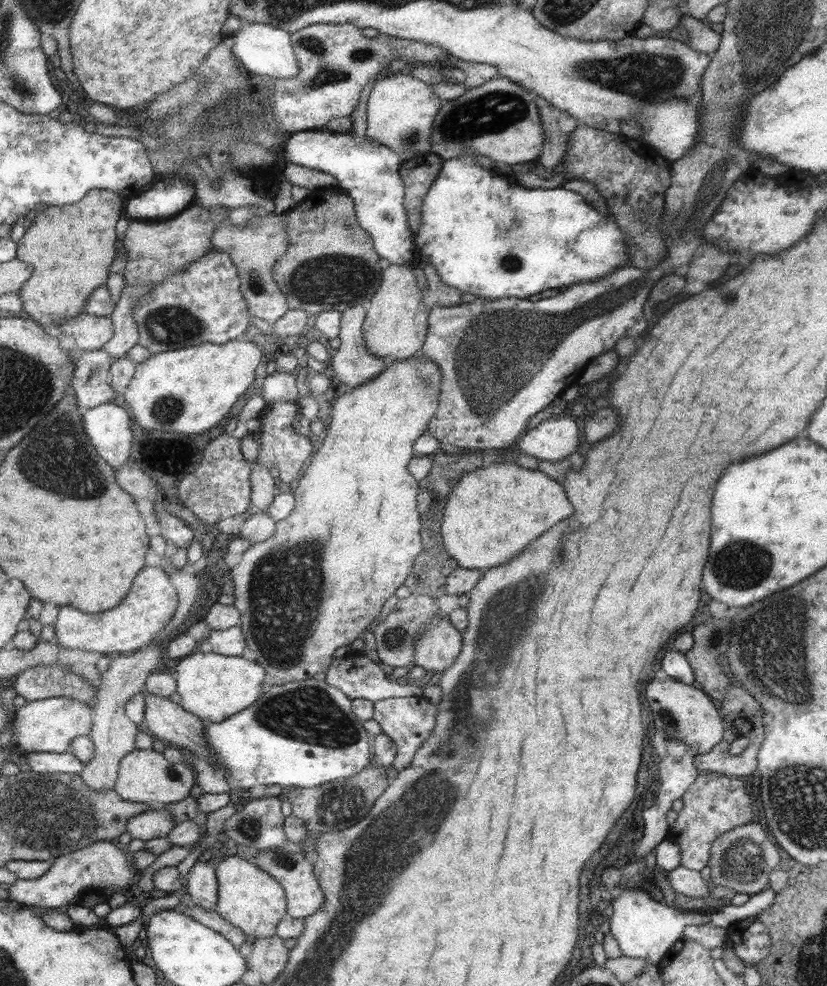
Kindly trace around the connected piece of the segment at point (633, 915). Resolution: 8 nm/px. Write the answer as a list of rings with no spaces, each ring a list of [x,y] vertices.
[[[641,888],[624,889],[618,898],[613,900],[611,906],[613,910],[612,918],[609,920],[611,935],[618,941],[618,946],[622,951],[622,955],[628,956],[628,958],[643,958],[652,965],[658,965],[660,961],[668,956],[667,953],[670,948],[672,948],[678,940],[684,938],[682,932],[684,932],[686,926],[692,926],[692,924],[694,924],[694,926],[706,924],[710,923],[711,920],[711,915],[683,911],[676,906],[669,907],[668,905],[661,904],[654,900],[653,895]]]

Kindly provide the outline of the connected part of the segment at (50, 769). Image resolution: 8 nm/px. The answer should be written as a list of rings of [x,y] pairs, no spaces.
[[[30,753],[28,764],[38,773],[81,775],[87,765],[74,753]]]

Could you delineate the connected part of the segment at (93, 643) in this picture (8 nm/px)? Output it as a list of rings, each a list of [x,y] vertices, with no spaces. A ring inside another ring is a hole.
[[[148,566],[136,578],[136,586],[132,586],[132,594],[126,598],[122,606],[116,610],[98,614],[82,612],[72,606],[62,608],[56,624],[56,635],[60,645],[66,649],[80,649],[98,652],[102,655],[125,655],[140,651],[151,645],[154,636],[172,622],[178,606],[178,594],[170,584],[170,577],[163,566]]]

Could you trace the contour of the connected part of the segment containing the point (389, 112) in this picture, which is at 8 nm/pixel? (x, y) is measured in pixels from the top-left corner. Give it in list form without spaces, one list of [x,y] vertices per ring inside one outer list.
[[[402,72],[384,76],[369,95],[366,137],[383,143],[398,155],[408,150],[417,151],[418,155],[431,153],[431,136],[440,106],[442,100],[432,92],[428,83],[424,84],[415,76],[402,76]]]

